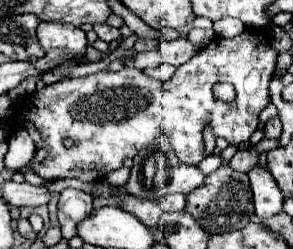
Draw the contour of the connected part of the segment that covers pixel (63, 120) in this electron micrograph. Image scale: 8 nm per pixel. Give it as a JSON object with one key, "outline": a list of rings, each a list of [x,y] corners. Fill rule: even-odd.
{"outline":[[[244,30],[236,38],[216,38],[202,50],[198,50],[186,64],[176,68],[176,74],[168,82],[154,80],[140,68],[122,68],[120,72],[98,72],[82,78],[64,78],[56,84],[46,86],[38,94],[26,98],[26,112],[16,120],[18,126],[28,130],[36,142],[36,154],[26,166],[46,180],[78,178],[96,182],[108,172],[122,166],[124,158],[134,158],[142,148],[154,146],[156,138],[164,134],[184,164],[196,166],[202,160],[202,130],[206,124],[212,126],[216,138],[226,138],[232,146],[246,142],[258,126],[258,114],[268,104],[268,80],[276,68],[276,50],[270,46],[268,32]],[[230,82],[236,90],[234,102],[220,102],[214,98],[214,84]],[[72,138],[76,148],[64,148],[62,140]]]}

